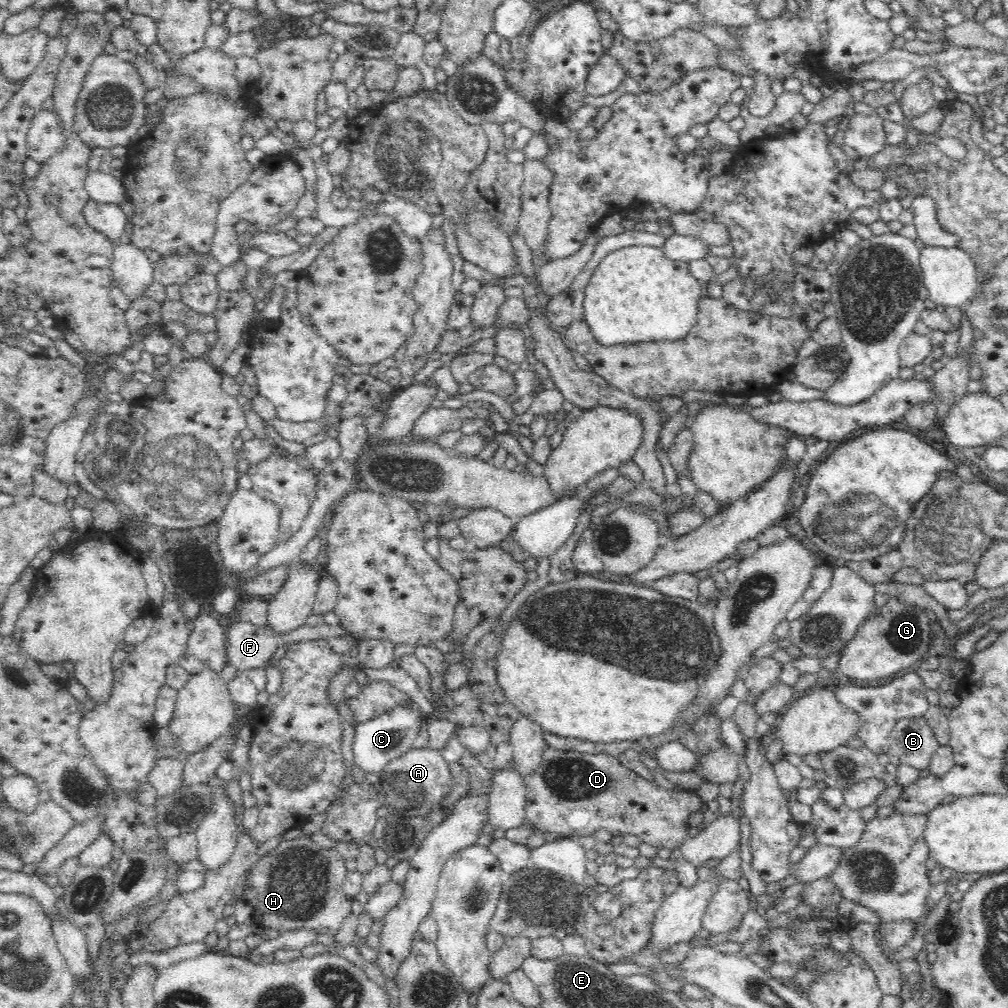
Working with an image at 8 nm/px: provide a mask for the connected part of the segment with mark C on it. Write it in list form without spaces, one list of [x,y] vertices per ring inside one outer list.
[[[398,707],[385,715],[356,724],[352,744],[352,768],[358,768],[364,774],[382,775],[390,761],[404,756],[413,747],[420,723],[406,709]]]

